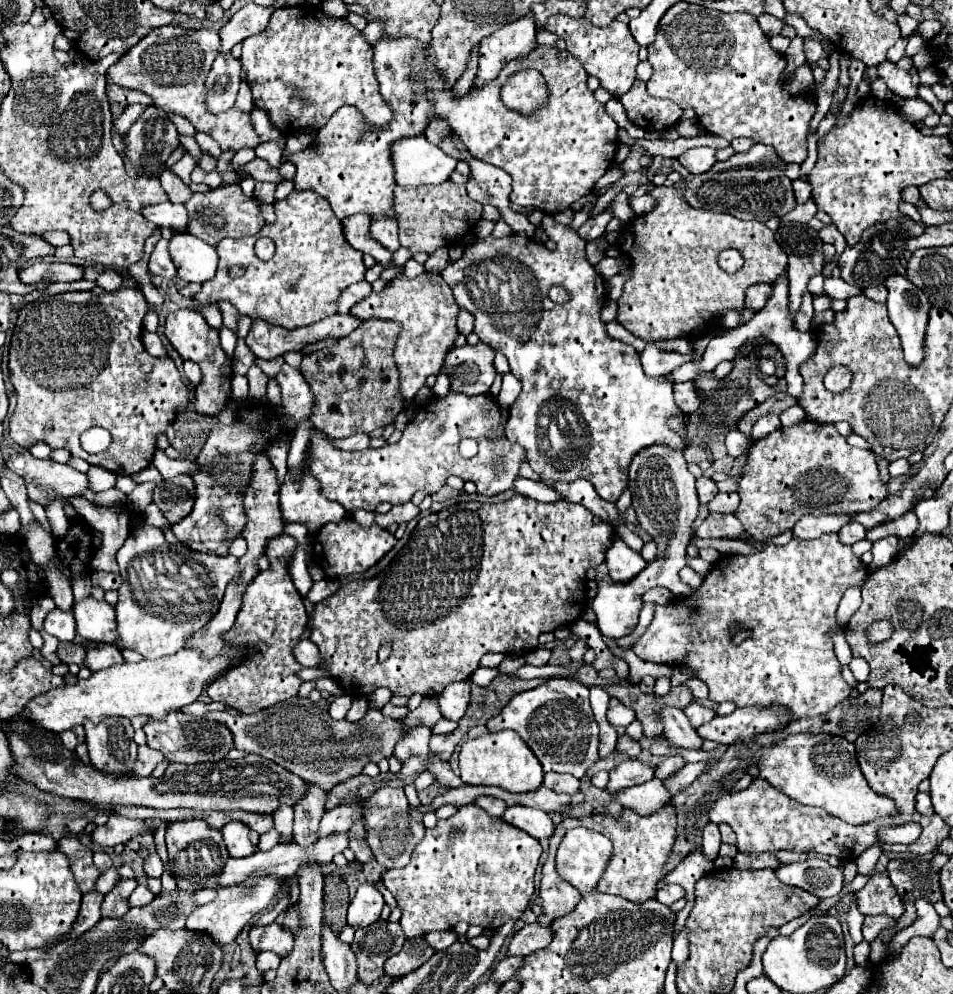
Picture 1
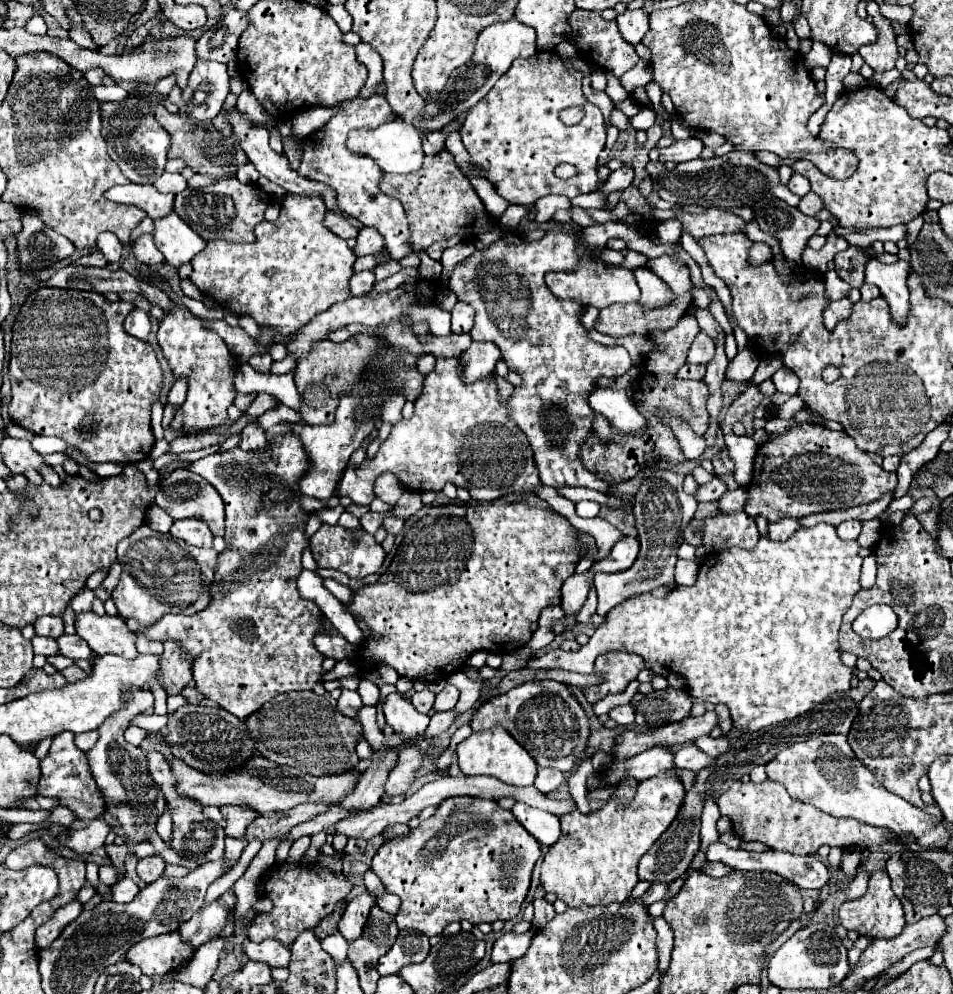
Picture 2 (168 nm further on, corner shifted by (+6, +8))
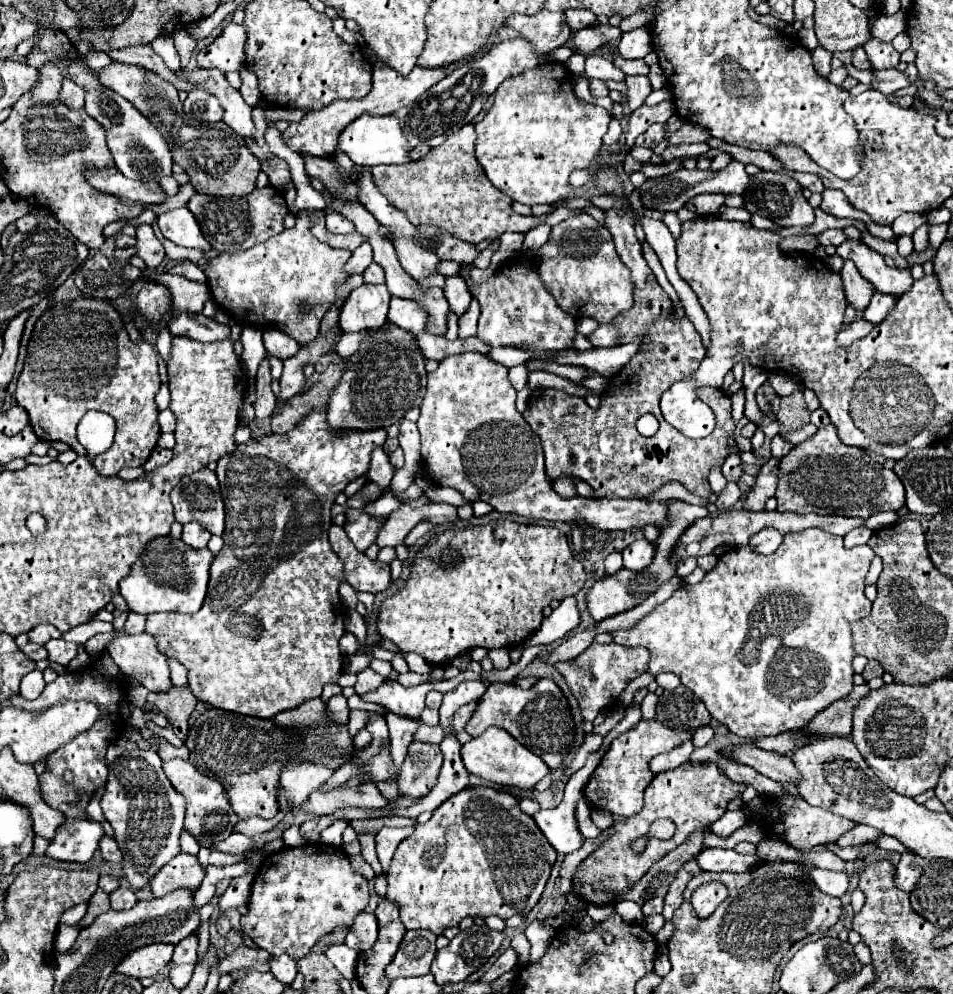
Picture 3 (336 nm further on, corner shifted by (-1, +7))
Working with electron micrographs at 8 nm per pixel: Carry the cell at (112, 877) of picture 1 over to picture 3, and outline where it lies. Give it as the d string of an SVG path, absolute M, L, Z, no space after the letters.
M77 904L75 908L69 908L63 916L61 916L61 924L67 924L67 926L75 926L87 912L87 904Z

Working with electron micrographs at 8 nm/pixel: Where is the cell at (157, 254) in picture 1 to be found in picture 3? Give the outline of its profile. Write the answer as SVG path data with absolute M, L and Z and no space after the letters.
M149 224L137 226L137 256L147 264L147 268L157 268L165 260L165 248L161 240L153 234Z

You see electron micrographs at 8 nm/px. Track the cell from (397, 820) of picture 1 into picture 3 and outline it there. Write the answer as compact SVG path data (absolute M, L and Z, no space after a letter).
M413 740L397 778L399 792L411 798L421 798L421 792L431 792L437 784L441 762L443 754L437 744Z

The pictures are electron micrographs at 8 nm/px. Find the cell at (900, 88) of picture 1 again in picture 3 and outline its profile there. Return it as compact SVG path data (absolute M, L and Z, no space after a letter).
M871 38L869 42L865 42L865 52L869 56L869 62L873 64L873 68L883 70L883 68L895 68L899 64L899 52L893 48L893 44L885 44L877 38Z

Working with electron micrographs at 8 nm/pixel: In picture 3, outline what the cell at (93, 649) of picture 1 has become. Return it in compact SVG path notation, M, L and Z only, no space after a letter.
M49 640L47 644L45 644L45 648L47 648L47 658L49 658L49 662L57 662L57 664L63 664L63 666L67 666L75 656L77 656L77 644L73 644L73 642L65 642L65 640Z

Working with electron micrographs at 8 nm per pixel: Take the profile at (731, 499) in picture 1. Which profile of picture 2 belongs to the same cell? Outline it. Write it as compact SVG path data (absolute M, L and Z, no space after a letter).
M738 487L734 491L726 491L720 499L718 499L718 509L722 513L732 513L732 511L742 511L746 503L746 489Z

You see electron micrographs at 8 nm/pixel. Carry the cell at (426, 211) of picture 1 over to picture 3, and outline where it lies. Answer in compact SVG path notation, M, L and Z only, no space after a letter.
M473 124L461 128L415 162L373 166L371 174L375 186L395 208L405 212L411 224L435 224L471 244L495 240L503 232L527 232L537 224L535 216L527 218L513 212L513 200L497 192L497 188L485 180L485 172L481 172L481 164L477 164L475 158Z

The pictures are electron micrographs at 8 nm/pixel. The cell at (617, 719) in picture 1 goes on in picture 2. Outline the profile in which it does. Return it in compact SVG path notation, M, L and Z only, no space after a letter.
M612 651L600 655L596 659L594 671L604 675L604 683L584 689L588 703L594 705L610 693L622 693L628 687L628 683L638 677L642 669L644 669L644 659L640 655L624 651Z

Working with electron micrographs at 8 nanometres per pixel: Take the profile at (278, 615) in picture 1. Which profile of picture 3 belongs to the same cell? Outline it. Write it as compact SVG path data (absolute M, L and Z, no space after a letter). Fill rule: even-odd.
M325 406L309 412L293 430L251 438L245 448L239 444L233 454L217 462L217 478L225 502L225 544L213 558L205 604L195 614L149 614L145 628L165 656L179 660L189 670L189 688L197 700L245 716L273 718L279 712L297 708L305 700L319 698L325 684L337 684L345 664L339 638L345 634L349 610L339 598L339 584L345 582L343 564L327 540L331 506L337 492L343 492L349 482L367 474L373 448L383 446L385 440L385 428L369 432L329 430ZM239 492L267 494L263 504L255 496L251 514L249 506L245 506L247 496L243 496L239 514Z

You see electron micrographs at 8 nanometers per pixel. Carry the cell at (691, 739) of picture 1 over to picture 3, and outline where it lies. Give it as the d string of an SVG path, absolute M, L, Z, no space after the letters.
M737 744L731 746L735 758L741 764L749 764L751 768L755 768L757 772L761 772L763 776L781 782L781 784L797 784L797 780L801 780L801 774L797 772L793 760L785 754L777 754L777 752L765 752L757 746L749 746L749 744Z

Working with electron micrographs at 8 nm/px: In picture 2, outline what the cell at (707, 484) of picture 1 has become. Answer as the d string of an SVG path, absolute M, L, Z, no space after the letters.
M714 477L710 483L698 485L696 501L718 501L718 497L722 495L722 491L726 491L726 485L718 477Z

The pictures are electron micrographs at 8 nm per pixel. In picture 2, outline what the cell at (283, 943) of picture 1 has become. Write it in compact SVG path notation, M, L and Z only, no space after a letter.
M246 937L244 941L244 953L250 957L250 959L256 959L256 961L264 961L268 963L270 967L288 967L288 961L290 961L290 951L286 945L278 943L276 939L264 939L262 943L254 943Z

